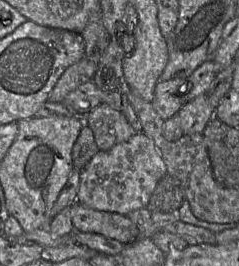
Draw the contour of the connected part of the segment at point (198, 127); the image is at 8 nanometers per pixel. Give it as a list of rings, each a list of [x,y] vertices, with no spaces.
[[[200,95],[185,103],[178,112],[183,134],[202,134],[208,122],[215,116],[215,110],[208,102],[207,95]]]

